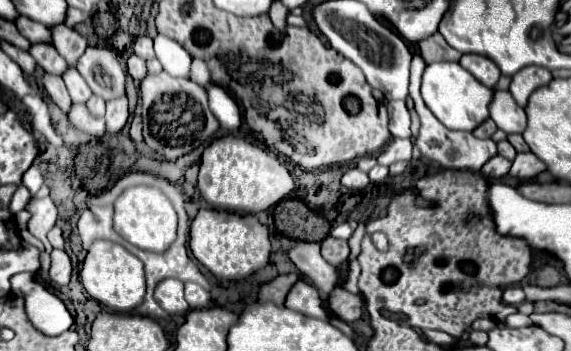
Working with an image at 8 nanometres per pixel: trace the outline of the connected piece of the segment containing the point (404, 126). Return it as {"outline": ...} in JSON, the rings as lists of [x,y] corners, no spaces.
{"outline":[[[391,100],[387,104],[389,110],[389,132],[395,138],[411,138],[411,118],[409,118],[409,110],[405,106],[405,102],[401,100]]]}

